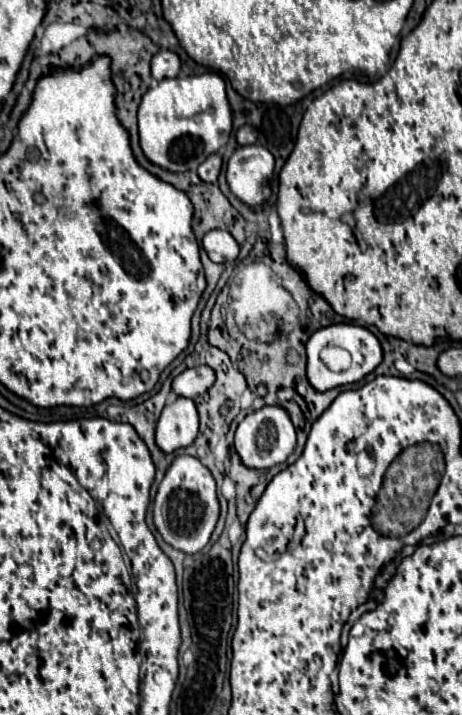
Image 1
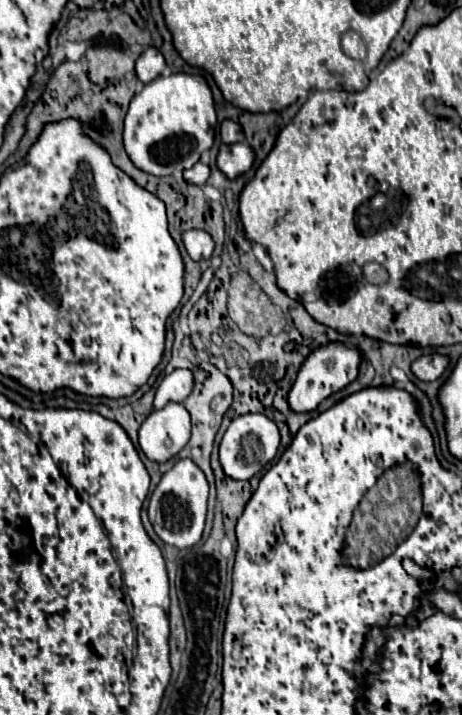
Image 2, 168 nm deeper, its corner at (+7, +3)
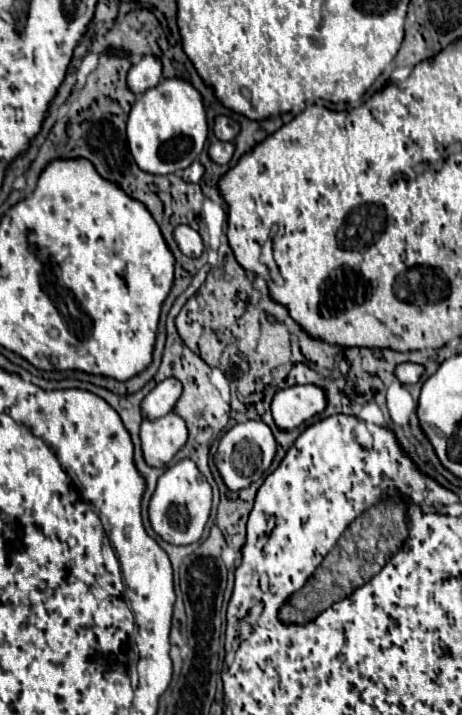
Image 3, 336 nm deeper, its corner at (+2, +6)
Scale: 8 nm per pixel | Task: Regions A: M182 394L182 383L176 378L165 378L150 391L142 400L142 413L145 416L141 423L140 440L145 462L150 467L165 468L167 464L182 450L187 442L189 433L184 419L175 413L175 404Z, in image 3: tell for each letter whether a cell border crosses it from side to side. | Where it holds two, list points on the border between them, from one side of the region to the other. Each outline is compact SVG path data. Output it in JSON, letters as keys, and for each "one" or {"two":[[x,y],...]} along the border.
{"A":{"two":[[173,410],[158,418],[145,417]]}}

